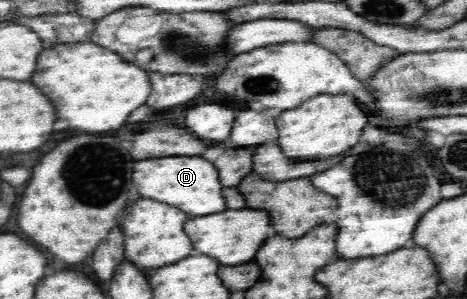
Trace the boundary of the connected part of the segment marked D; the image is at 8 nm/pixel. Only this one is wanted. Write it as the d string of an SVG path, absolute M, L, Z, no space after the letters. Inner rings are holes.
M158 157L144 159L134 165L132 175L134 187L142 197L174 205L188 215L210 215L226 209L226 199L222 195L222 183L214 165L202 157Z

